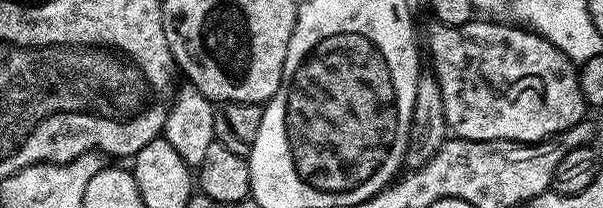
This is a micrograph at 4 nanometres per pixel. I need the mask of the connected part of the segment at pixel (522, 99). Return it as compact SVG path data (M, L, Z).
M473 19L465 25L450 27L439 23L432 23L428 29L428 49L426 45L426 57L432 60L430 72L435 77L438 87L442 93L442 111L444 112L444 124L455 136L464 137L467 141L527 141L535 143L544 141L548 137L574 127L580 121L585 120L586 106L584 96L580 90L580 75L577 66L554 43L550 43L545 37L532 32L527 27L517 27L511 23L501 23L496 19Z

